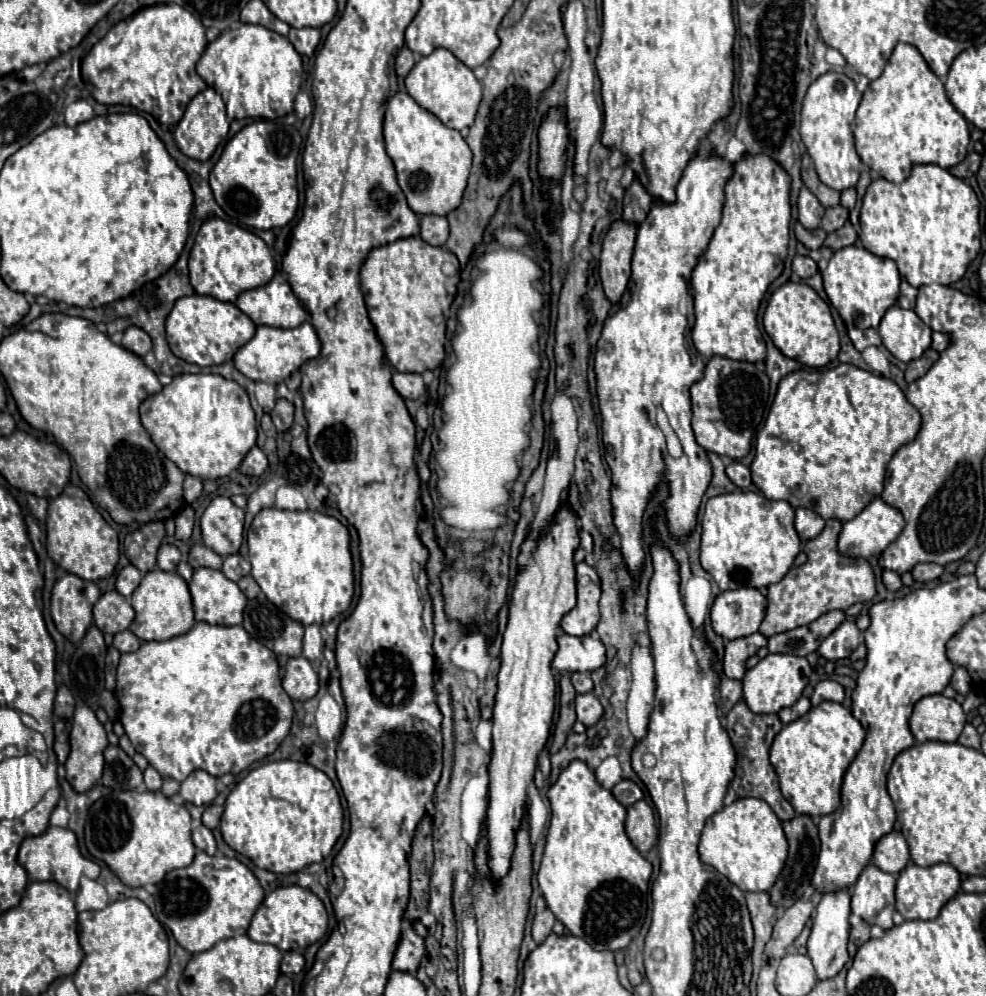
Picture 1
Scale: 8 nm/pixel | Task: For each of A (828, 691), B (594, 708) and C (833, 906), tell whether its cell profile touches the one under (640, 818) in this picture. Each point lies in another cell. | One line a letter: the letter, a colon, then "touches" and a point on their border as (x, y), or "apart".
A: apart
B: apart
C: apart

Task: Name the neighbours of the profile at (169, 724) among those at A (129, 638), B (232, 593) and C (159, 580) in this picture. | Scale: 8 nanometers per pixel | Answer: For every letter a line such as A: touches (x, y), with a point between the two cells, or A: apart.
A: touches (132, 651)
B: touches (220, 624)
C: touches (172, 636)

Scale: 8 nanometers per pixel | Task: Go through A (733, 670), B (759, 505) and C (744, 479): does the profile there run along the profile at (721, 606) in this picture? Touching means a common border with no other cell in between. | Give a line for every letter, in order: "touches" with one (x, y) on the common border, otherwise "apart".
A: touches (742, 636)
B: touches (741, 587)
C: apart

